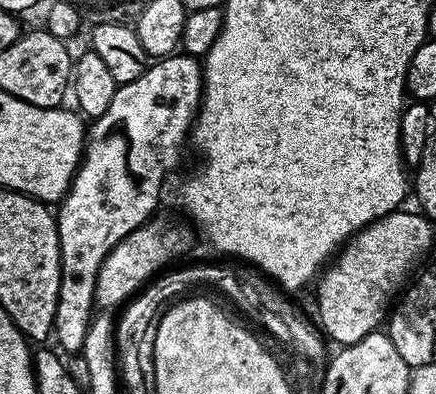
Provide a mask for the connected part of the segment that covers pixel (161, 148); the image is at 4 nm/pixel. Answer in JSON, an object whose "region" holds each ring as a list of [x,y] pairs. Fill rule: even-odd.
{"region":[[[176,52],[170,58],[152,61],[136,82],[120,85],[109,108],[105,108],[102,116],[90,123],[79,170],[71,181],[71,187],[67,189],[67,195],[57,206],[61,276],[53,338],[54,341],[59,341],[60,351],[82,351],[87,330],[91,327],[93,311],[96,309],[97,272],[111,249],[137,227],[146,224],[156,213],[155,205],[159,202],[163,177],[170,170],[177,169],[183,158],[183,145],[188,145],[191,128],[195,125],[195,116],[199,112],[202,92],[203,72],[200,63],[190,54]]]}

